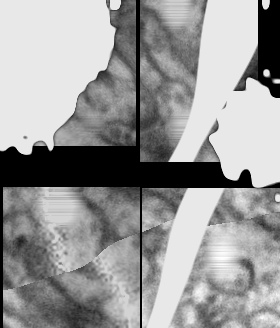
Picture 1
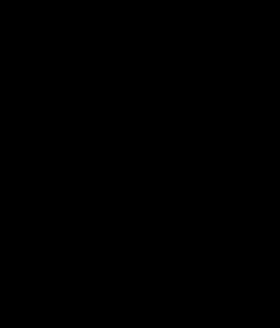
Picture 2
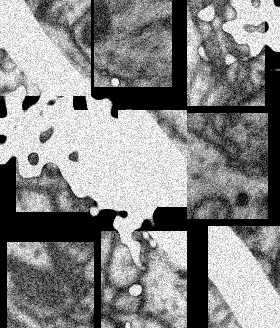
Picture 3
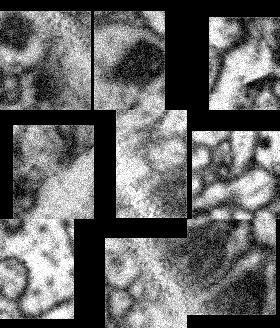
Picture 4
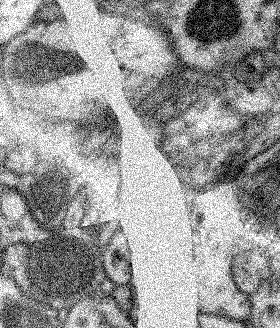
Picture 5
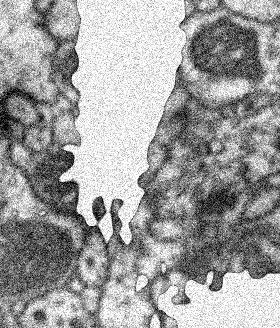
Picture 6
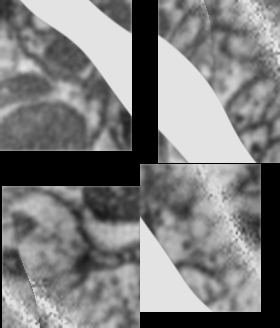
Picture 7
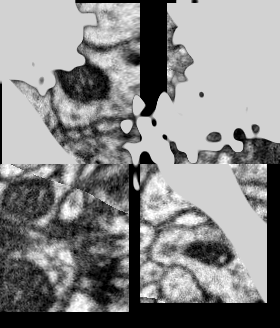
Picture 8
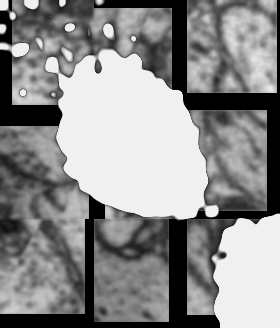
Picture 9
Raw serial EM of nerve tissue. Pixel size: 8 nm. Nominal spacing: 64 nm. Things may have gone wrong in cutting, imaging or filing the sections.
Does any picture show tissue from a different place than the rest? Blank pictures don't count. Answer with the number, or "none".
9

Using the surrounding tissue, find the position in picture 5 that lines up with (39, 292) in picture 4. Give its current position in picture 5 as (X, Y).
(227, 293)

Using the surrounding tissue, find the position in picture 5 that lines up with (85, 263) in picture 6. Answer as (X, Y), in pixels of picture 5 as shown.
(111, 267)

